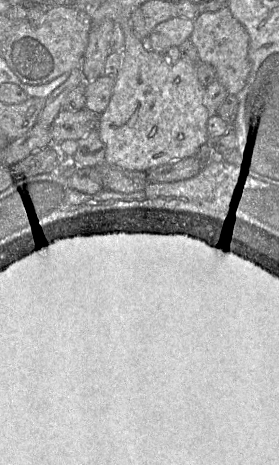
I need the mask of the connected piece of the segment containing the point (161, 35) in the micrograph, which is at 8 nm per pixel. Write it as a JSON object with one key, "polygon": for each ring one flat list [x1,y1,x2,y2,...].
{"polygon":[[173,17,159,23,147,38,147,46,154,52,164,53,173,46,179,47,189,39,194,28,194,20]]}

